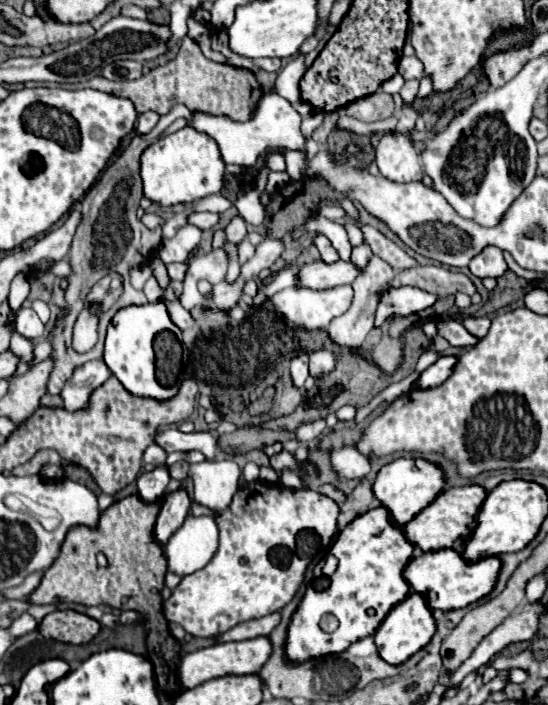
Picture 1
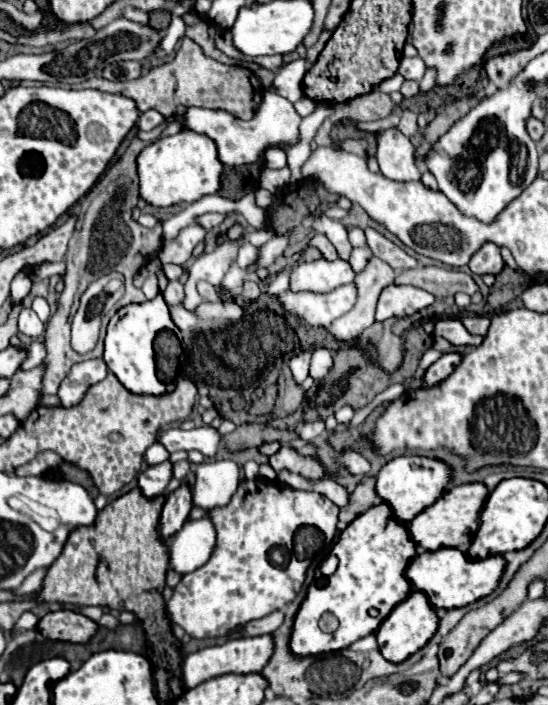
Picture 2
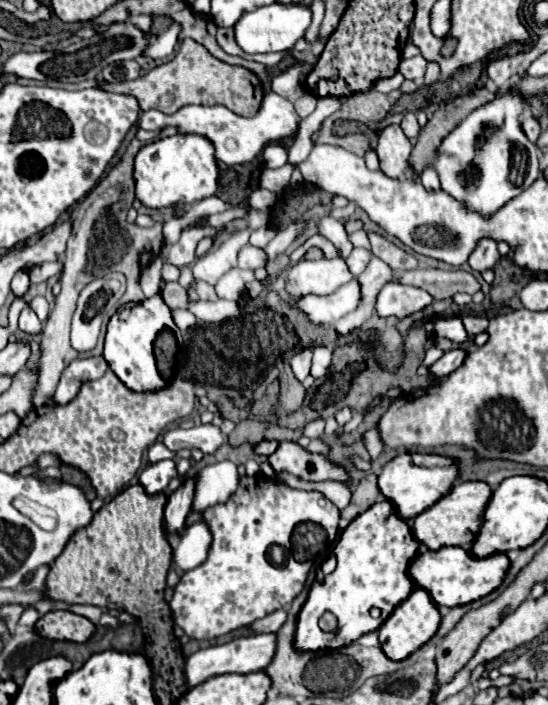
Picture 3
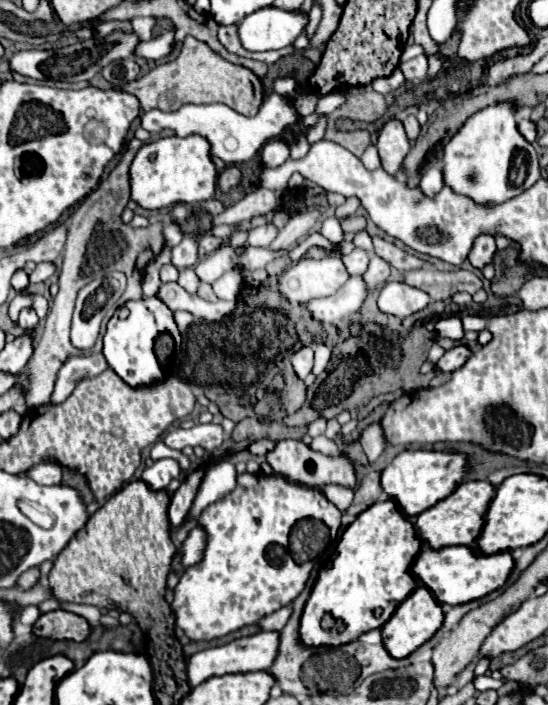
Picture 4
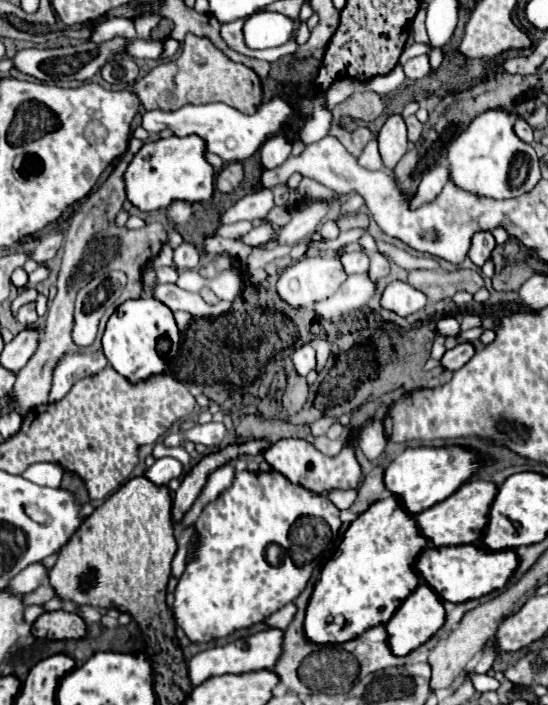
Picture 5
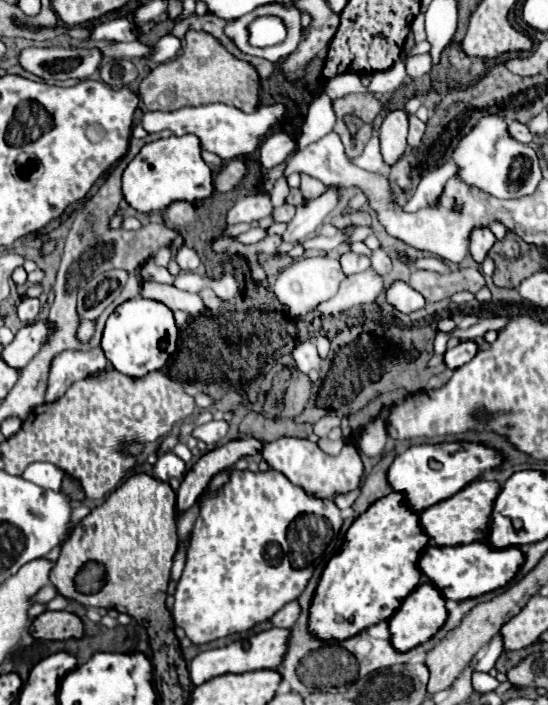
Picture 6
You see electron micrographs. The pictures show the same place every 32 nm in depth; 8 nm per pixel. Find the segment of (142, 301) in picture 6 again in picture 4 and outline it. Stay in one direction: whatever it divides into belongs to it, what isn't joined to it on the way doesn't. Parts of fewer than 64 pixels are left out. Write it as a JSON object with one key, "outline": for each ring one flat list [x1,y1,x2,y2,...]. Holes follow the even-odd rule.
{"outline":[[152,296,128,300,114,312,104,334,104,356,110,368,130,386,162,380,166,376,166,368,174,350,172,334,168,334,172,328,176,328,172,312,160,298]]}

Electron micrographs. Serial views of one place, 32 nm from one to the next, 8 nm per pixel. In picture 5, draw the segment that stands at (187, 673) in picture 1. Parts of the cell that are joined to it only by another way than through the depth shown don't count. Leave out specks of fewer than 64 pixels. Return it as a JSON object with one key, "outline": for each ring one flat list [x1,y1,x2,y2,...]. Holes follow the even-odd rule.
{"outline":[[270,628,264,632,258,632,254,636,230,642,220,648,210,648,200,654,196,654,188,662,188,676,194,686,202,684,204,680,212,676,222,676,222,674,244,674,244,672,256,672,256,670,272,670,276,666,276,660,280,658,282,652,282,640,284,640,284,630]]}

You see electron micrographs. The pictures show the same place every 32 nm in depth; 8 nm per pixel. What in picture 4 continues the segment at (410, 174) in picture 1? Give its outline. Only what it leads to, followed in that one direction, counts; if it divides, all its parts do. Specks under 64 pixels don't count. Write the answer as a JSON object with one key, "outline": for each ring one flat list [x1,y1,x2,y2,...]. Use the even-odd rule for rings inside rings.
{"outline":[[396,118,388,120,378,134,376,146,378,146,378,152,380,152,382,168,392,176,400,174,402,160,410,150,410,142,406,138,406,130,404,130,402,122,396,120]]}

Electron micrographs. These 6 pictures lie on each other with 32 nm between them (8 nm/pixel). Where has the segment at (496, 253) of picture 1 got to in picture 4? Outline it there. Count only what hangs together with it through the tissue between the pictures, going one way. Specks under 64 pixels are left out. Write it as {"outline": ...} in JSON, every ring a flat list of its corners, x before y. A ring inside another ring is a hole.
{"outline":[[484,234,474,240,474,246,472,246,472,252,468,254,468,260,472,262,474,268,484,268,486,264,490,264,494,260,494,254,496,254,494,236]]}

